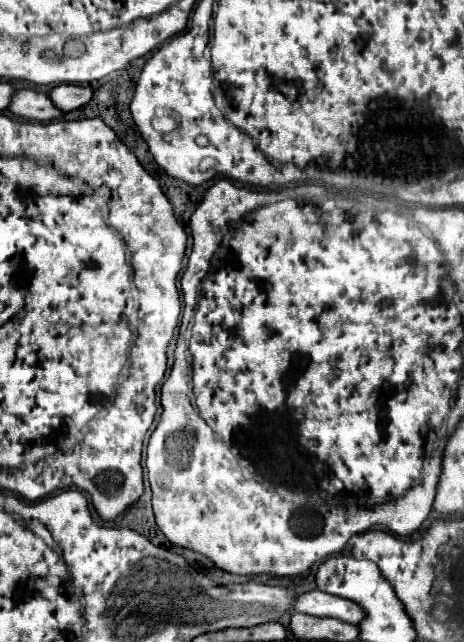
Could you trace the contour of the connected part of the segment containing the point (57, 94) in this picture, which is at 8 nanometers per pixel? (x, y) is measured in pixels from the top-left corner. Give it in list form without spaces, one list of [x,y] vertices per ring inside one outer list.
[[[56,85],[48,93],[48,97],[60,111],[72,111],[72,109],[78,109],[90,101],[92,89],[82,87],[82,85]]]

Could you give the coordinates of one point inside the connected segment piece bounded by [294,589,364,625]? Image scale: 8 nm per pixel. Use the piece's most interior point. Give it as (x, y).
(317, 603)

